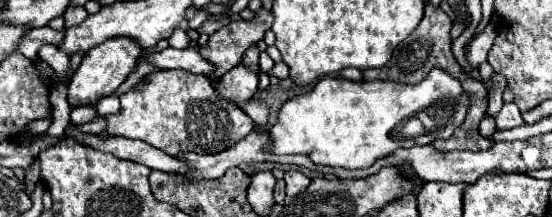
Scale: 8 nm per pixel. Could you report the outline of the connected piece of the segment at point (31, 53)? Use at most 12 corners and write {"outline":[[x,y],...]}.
{"outline":[[49,26],[29,30],[17,46],[27,58],[35,58],[43,44],[59,44],[63,30]]}

